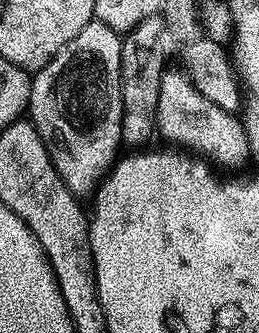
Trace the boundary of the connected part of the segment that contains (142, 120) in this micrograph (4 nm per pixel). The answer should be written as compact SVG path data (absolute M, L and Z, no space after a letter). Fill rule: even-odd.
M161 16L143 19L135 28L124 34L121 43L121 98L123 99L123 119L121 139L126 146L145 147L157 133L157 112L159 111L159 83L161 74L166 72L165 24Z

